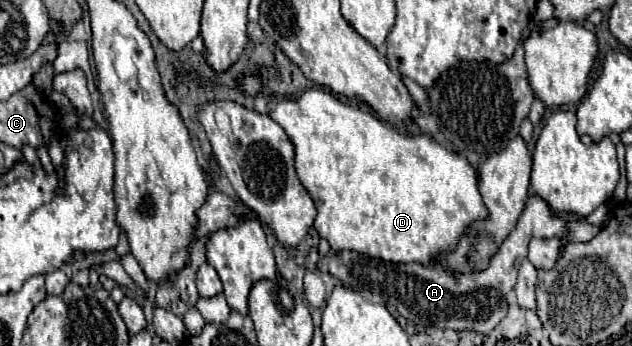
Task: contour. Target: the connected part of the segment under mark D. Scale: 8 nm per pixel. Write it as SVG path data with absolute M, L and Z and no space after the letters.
M307 90L299 98L281 100L271 110L269 116L287 132L287 136L295 144L295 168L297 168L297 176L299 176L301 184L309 190L309 194L311 194L311 198L313 198L313 202L317 206L317 218L315 218L313 226L315 226L315 230L319 232L321 238L329 240L333 250L355 250L355 252L361 252L365 256L379 258L379 260L385 260L385 262L421 262L421 264L431 264L435 260L437 262L445 260L445 256L449 252L453 252L453 248L457 248L457 244L459 244L461 236L465 236L467 228L473 222L487 218L487 210L485 210L485 204L483 204L481 194L479 194L479 172L469 164L469 160L465 156L447 150L445 146L441 146L439 142L435 142L427 134L405 136L395 126L379 120L369 110L361 110L359 106L345 104L339 98L335 98L331 92L327 92L327 90Z

